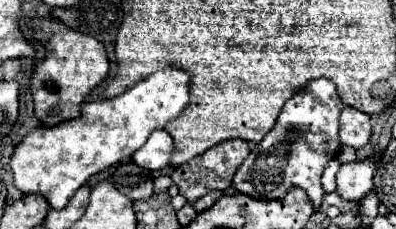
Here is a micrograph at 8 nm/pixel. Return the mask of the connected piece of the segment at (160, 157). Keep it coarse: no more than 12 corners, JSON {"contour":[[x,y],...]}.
{"contour":[[153,131],[133,153],[133,163],[149,171],[169,167],[173,137]]}

